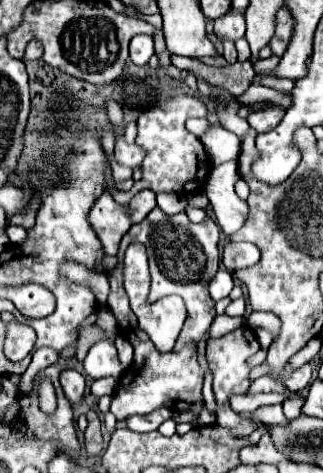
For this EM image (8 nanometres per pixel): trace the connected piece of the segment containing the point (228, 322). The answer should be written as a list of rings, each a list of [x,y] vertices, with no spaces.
[[[217,315],[211,329],[209,329],[209,339],[215,339],[215,337],[221,337],[237,327],[245,325],[245,317],[229,317],[229,315]]]

